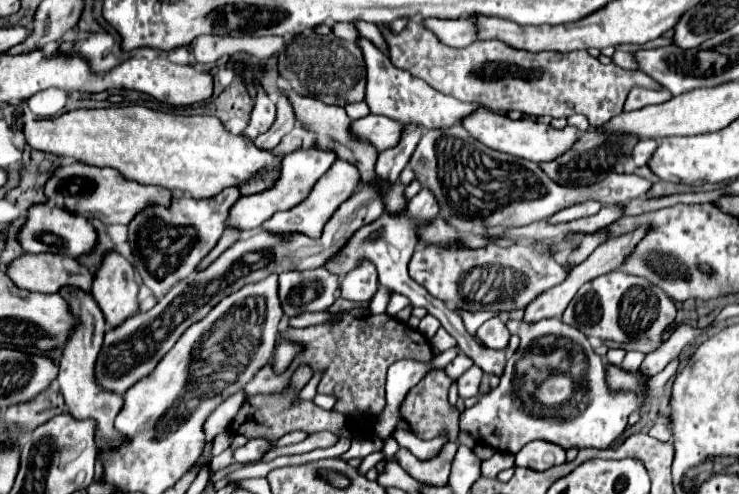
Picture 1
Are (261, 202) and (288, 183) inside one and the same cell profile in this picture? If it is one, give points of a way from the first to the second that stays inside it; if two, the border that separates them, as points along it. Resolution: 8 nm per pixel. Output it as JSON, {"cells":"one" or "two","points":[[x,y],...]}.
{"cells":"one","points":[[276,196]]}

